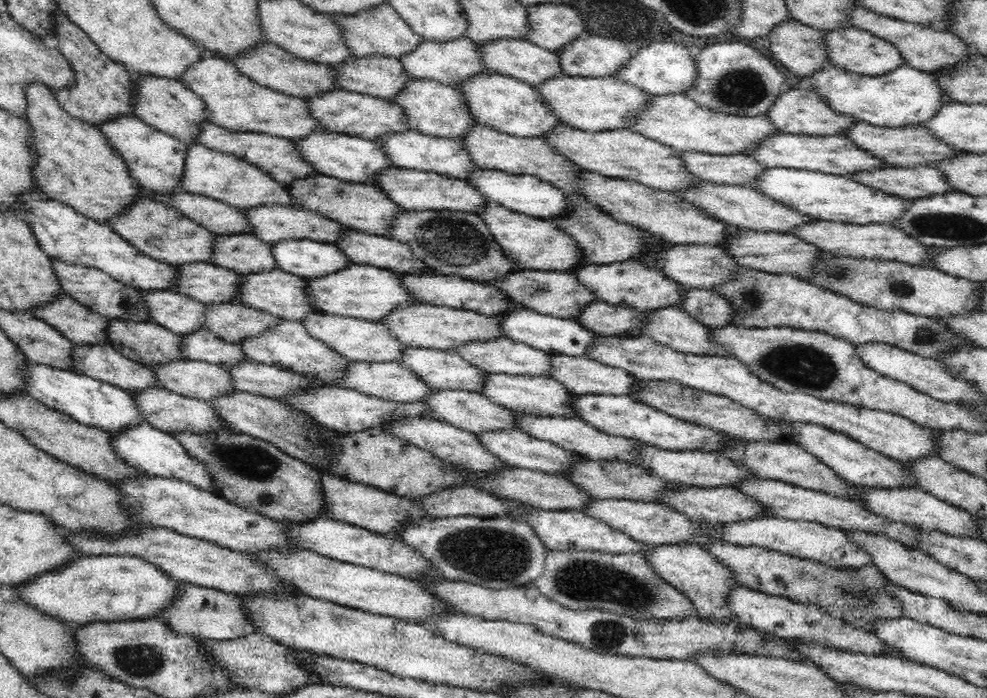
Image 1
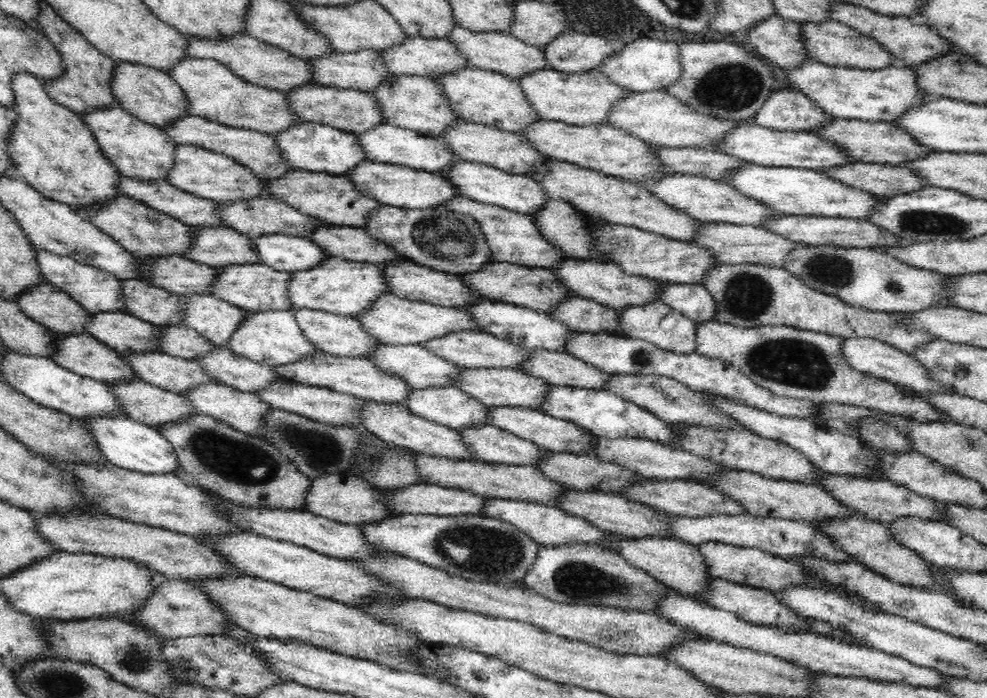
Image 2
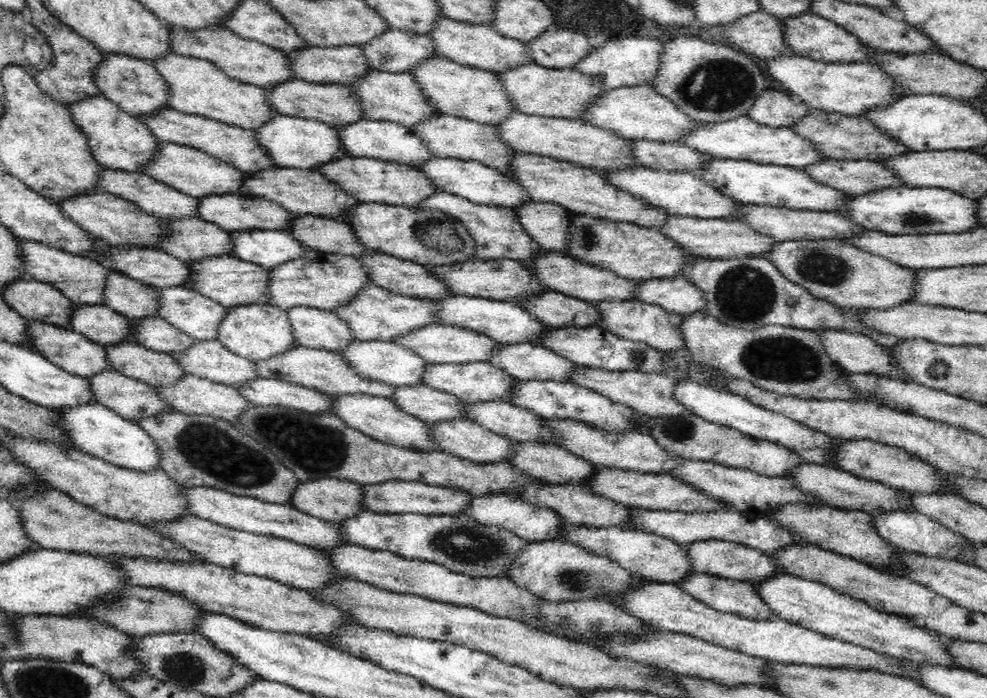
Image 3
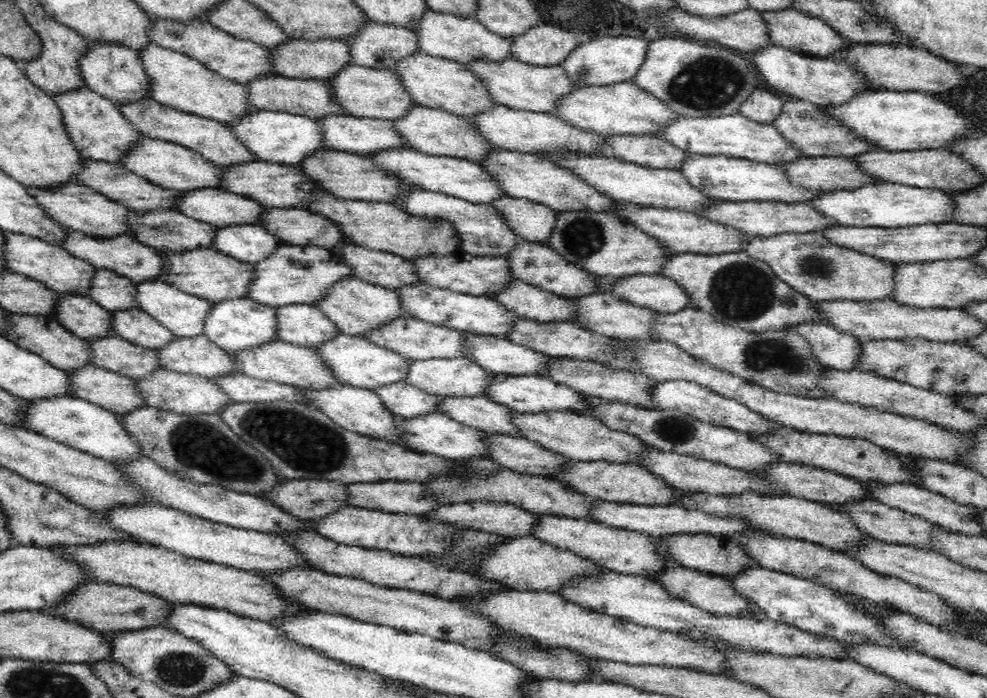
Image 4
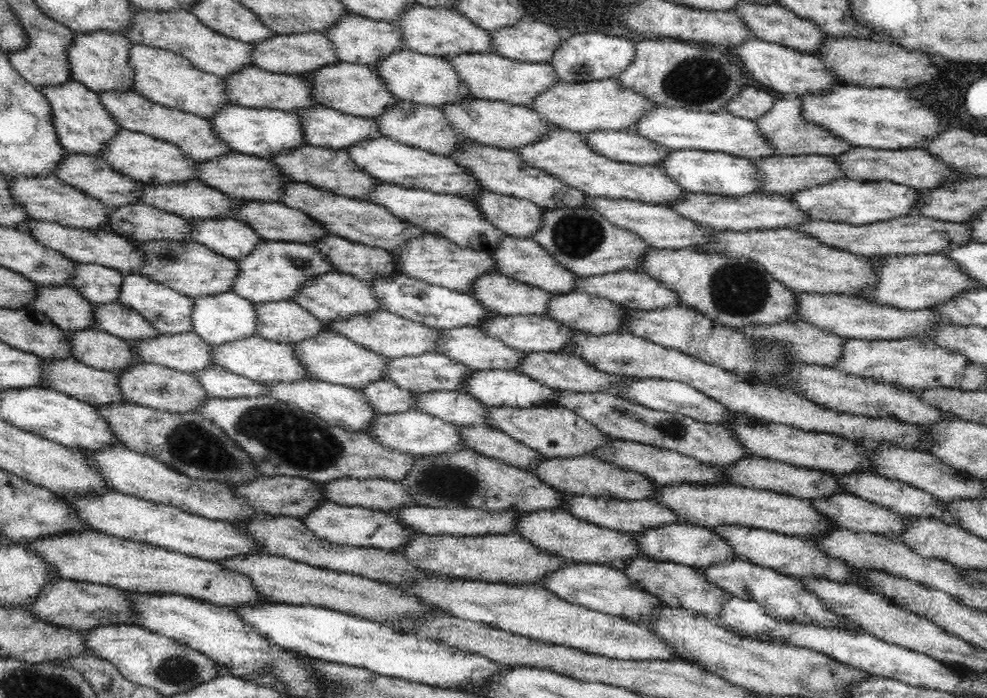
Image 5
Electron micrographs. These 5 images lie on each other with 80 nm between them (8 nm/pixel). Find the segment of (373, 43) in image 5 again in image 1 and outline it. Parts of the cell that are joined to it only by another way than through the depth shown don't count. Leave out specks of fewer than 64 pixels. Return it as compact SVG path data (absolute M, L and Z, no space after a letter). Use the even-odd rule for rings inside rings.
M460 37L449 41L427 41L424 39L409 53L399 56L405 72L419 79L435 80L440 84L458 86L464 79L478 73L496 73L481 62L478 43L468 37Z

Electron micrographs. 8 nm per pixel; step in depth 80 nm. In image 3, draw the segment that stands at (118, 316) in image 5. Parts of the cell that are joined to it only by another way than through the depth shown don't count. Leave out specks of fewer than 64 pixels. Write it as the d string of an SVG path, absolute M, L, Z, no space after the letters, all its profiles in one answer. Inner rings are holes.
M158 315L131 319L130 340L158 352L174 354L185 351L197 339L174 328Z

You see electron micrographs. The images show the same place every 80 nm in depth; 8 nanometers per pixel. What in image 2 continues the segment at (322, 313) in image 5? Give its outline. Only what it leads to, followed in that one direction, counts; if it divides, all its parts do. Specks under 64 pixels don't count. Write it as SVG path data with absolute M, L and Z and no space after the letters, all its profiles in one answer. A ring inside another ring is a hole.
M390 291L382 293L371 307L358 316L359 323L368 334L377 338L384 345L420 345L434 337L441 337L451 332L472 329L481 331L475 320L463 308L438 306L422 301L408 300L396 296Z

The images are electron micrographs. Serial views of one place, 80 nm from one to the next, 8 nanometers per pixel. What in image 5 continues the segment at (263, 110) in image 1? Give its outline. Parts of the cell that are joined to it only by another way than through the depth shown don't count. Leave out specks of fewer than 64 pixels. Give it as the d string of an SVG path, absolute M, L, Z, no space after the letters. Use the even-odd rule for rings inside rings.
M133 44L129 52L129 65L134 73L133 91L168 108L211 117L224 105L229 105L223 78L196 68L187 58L147 44Z

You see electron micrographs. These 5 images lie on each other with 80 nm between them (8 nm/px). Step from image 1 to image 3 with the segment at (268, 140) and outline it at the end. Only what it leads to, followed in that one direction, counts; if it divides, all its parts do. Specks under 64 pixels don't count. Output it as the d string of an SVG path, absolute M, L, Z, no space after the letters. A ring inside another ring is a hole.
M162 107L154 111L151 116L150 113L146 113L135 117L151 129L151 135L154 136L155 140L197 148L226 164L232 164L232 167L244 174L260 172L260 170L278 166L274 165L266 149L259 146L252 129L220 123L205 116L189 115L172 107Z

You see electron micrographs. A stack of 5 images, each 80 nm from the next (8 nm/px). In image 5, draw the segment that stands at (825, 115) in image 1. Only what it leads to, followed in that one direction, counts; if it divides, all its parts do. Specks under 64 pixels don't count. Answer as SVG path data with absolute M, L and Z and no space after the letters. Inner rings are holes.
M748 85L741 88L741 91L726 103L724 110L734 116L755 121L772 108L774 101L776 99L774 100L768 92Z

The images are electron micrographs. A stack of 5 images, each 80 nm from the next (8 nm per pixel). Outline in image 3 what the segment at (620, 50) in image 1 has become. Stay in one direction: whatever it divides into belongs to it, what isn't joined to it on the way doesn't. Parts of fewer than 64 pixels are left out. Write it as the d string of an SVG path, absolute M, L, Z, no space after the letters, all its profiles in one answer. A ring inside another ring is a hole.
M565 28L548 30L523 45L534 64L555 69L572 69L596 48L584 33Z

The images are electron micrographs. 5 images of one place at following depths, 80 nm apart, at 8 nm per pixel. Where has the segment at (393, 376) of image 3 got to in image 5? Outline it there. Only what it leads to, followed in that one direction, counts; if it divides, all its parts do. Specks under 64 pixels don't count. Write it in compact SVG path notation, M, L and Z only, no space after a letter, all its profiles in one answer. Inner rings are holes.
M322 332L319 335L290 344L297 359L303 364L310 379L317 379L329 384L340 384L358 389L376 380L386 379L390 358L366 350L363 346L348 340L345 336L333 332Z

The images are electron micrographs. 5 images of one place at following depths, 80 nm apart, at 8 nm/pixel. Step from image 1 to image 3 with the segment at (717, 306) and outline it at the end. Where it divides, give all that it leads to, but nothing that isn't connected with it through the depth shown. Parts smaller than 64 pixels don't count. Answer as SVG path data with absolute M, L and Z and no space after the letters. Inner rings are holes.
M681 276L642 279L635 288L635 298L684 316L706 308L702 291Z

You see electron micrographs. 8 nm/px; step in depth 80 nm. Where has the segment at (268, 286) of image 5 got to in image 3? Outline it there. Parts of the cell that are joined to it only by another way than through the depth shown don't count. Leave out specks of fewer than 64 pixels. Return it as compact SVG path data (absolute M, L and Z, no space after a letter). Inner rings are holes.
M308 249L299 259L287 260L269 269L269 303L286 311L305 306L333 312L368 283L371 280L357 258Z

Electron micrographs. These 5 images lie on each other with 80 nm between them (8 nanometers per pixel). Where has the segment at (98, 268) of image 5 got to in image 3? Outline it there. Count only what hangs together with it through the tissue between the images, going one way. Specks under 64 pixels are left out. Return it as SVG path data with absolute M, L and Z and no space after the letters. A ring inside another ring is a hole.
M118 271L106 275L103 304L130 319L157 315L159 289Z

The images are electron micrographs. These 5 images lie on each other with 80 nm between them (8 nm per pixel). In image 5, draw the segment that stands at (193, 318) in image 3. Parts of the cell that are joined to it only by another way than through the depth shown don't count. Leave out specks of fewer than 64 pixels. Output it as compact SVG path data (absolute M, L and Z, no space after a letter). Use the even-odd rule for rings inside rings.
M122 273L117 301L138 312L146 322L162 334L176 334L193 331L191 312L193 300L190 296L176 292L163 284L154 282L138 273Z

